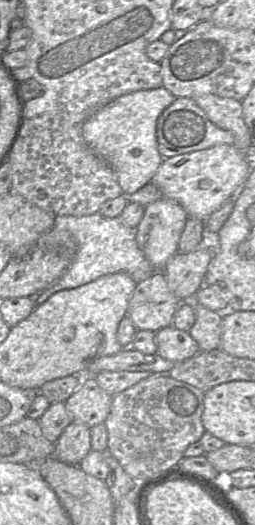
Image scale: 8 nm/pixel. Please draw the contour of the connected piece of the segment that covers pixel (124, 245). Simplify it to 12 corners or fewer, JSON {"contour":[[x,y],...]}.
{"contour":[[98,212],[56,216],[77,251],[56,292],[123,272],[138,284],[156,272],[136,228]]}

